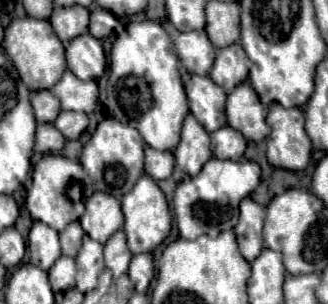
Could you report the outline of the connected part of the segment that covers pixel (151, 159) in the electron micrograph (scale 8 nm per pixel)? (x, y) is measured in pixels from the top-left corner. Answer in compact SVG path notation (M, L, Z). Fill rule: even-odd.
M145 147L145 173L153 179L167 179L171 177L175 167L175 157L171 151L157 151L151 147Z

